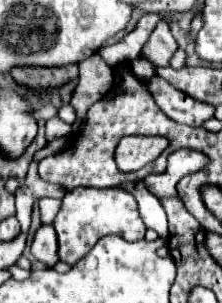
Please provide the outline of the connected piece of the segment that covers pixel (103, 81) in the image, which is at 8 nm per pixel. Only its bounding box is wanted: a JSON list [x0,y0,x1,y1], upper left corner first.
[71,54,113,132]

